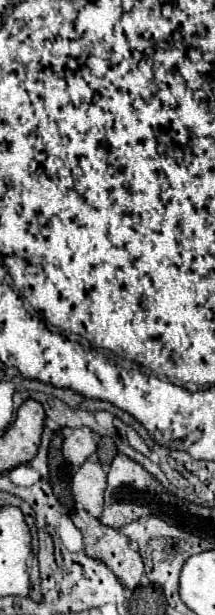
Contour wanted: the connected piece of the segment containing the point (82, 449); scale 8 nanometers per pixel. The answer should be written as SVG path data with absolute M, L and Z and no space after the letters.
M78 427L64 433L62 455L72 465L72 469L78 469L92 453L96 453L96 441L88 427Z

